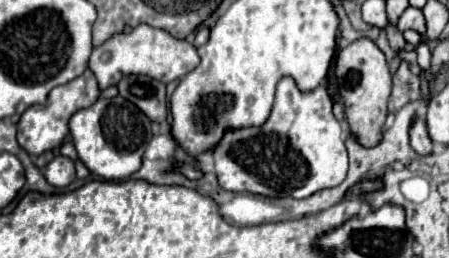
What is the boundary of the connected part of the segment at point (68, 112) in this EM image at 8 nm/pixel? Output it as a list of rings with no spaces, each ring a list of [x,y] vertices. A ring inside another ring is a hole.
[[[85,70],[81,76],[77,76],[75,80],[63,84],[63,86],[57,86],[49,92],[49,98],[45,104],[37,104],[37,106],[31,106],[23,112],[19,124],[17,124],[17,140],[21,144],[21,148],[25,152],[29,152],[31,156],[39,156],[43,154],[45,150],[53,150],[57,146],[61,146],[63,138],[69,134],[69,118],[81,110],[81,108],[87,108],[91,106],[97,98],[99,98],[99,86],[97,86],[97,78],[91,70]]]

